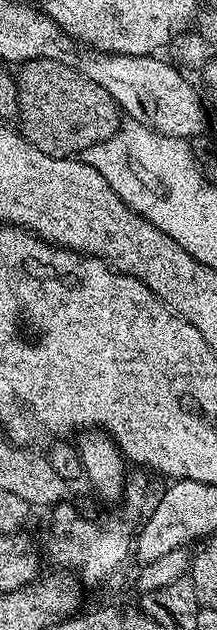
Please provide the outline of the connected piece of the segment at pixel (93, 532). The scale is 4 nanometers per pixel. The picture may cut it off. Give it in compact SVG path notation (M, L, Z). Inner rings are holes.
M150 472L131 473L127 477L125 490L121 502L109 512L110 514L100 518L84 519L74 508L72 501L65 500L50 510L51 518L48 522L48 532L46 534L46 550L49 558L59 569L77 574L79 581L87 588L116 588L122 585L132 564L136 562L139 536L148 519L152 518L153 511L160 506L160 501L166 493L166 484L163 479Z

